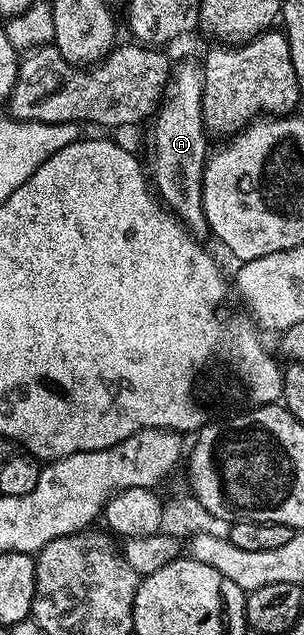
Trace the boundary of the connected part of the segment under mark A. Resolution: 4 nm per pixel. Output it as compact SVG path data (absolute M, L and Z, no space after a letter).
M198 60L183 61L172 72L170 81L167 82L161 104L154 114L153 137L155 149L153 151L153 165L149 167L153 174L153 185L164 205L192 231L206 230L208 228L205 207L203 206L203 169L207 165L209 148L207 149L207 137L209 130L203 124L203 66Z

